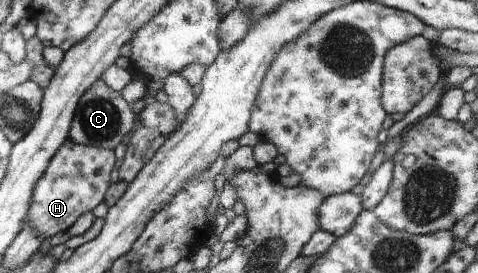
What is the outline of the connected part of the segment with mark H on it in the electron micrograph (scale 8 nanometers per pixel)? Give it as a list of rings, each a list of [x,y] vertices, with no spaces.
[[[68,139],[36,185],[26,223],[32,224],[43,239],[60,231],[68,231],[83,213],[91,212],[98,203],[105,201],[106,191],[111,187],[110,175],[114,163],[116,163],[114,151],[85,146]]]

